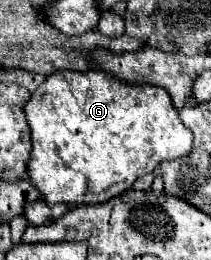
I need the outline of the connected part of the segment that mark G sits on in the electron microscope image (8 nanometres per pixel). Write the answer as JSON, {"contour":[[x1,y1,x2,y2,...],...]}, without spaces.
{"contour":[[97,68,89,72,61,70,47,76,25,104,25,114,33,132,33,152,27,164,27,174,47,204,69,202,77,206,107,202,129,190,137,178,153,172,163,160,187,156,193,142,191,130,181,122,165,88,151,84,123,84]]}

